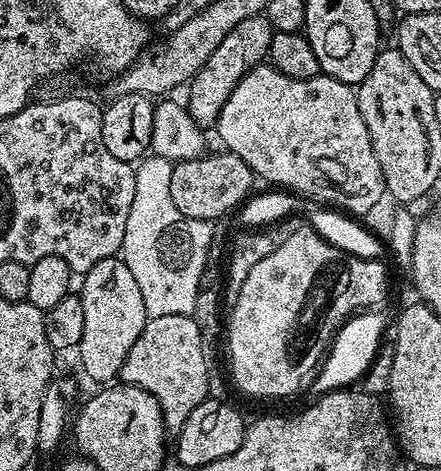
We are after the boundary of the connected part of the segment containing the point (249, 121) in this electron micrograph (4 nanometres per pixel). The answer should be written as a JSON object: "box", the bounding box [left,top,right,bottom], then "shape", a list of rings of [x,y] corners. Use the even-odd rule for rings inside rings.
{"box":[214,65,386,217],"shape":[[[257,65],[248,71],[242,77],[242,81],[238,81],[238,85],[230,93],[230,97],[226,101],[226,105],[222,105],[222,113],[215,121],[214,131],[220,134],[220,139],[224,142],[223,146],[232,154],[237,155],[242,161],[246,161],[246,165],[251,169],[253,176],[265,179],[266,184],[275,185],[280,189],[287,189],[289,192],[298,193],[298,191],[312,191],[312,195],[316,199],[329,199],[329,204],[335,205],[340,211],[347,213],[353,217],[363,217],[366,209],[374,209],[374,205],[378,205],[378,201],[384,198],[386,192],[384,190],[384,178],[382,177],[382,169],[378,165],[378,157],[374,157],[374,145],[370,145],[370,133],[366,129],[366,121],[362,121],[362,112],[358,110],[358,101],[356,100],[356,87],[351,83],[343,83],[337,79],[332,79],[329,75],[319,74],[306,79],[306,91],[308,91],[308,105],[304,103],[304,89],[302,89],[302,101],[284,101],[284,95],[272,95],[266,101],[266,91],[288,91],[288,89],[302,89],[302,85],[296,85],[296,79],[286,77],[286,73],[282,73],[279,69],[271,65]]]}

